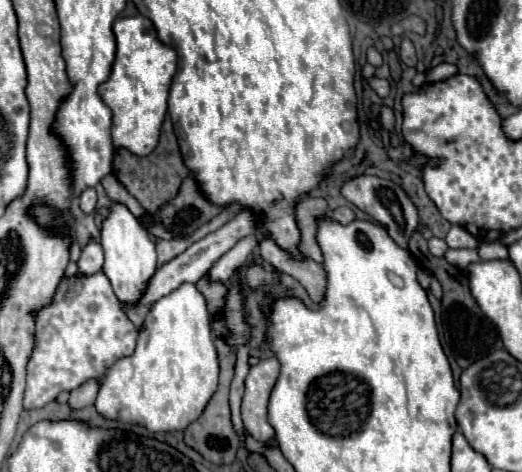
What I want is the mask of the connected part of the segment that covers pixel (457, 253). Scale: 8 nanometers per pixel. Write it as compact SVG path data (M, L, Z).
M476 246L472 250L448 250L444 258L458 268L466 268L470 262L476 262L480 256L478 256L478 246Z

